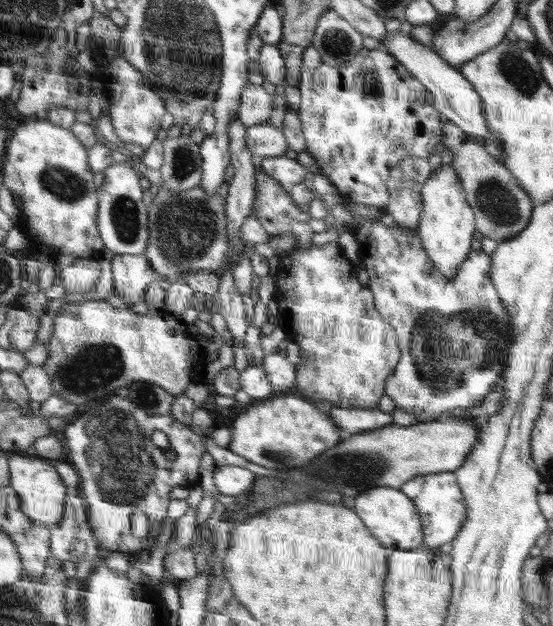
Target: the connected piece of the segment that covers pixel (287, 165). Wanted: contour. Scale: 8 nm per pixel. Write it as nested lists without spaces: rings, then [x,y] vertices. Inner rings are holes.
[[[285,155],[263,158],[261,168],[267,176],[274,178],[288,192],[294,185],[303,184],[305,178],[312,174],[309,170],[305,170],[296,159]]]

